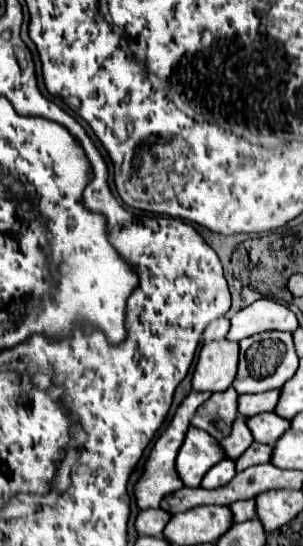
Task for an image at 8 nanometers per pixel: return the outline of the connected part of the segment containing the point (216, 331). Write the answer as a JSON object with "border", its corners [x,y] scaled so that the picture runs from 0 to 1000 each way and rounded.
{"border":[[[726,581],[726,584],[700,588],[700,592],[673,603],[667,625],[680,628],[680,625],[706,625],[706,621],[739,621],[746,610],[752,610],[752,603],[759,603],[759,588],[752,588],[746,581]]]}

